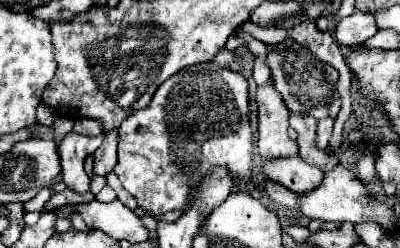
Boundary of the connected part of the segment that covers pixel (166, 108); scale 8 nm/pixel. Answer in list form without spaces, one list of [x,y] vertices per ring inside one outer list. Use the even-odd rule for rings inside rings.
[[[204,62],[204,64],[196,64],[192,68],[184,68],[180,70],[176,76],[168,78],[154,94],[152,98],[152,104],[148,108],[144,108],[142,112],[134,112],[132,116],[128,116],[128,120],[124,120],[124,124],[120,126],[120,144],[118,144],[118,164],[114,168],[116,176],[120,178],[122,186],[136,198],[138,206],[144,208],[146,212],[150,212],[152,216],[162,216],[170,210],[184,210],[190,200],[192,200],[192,190],[194,186],[198,184],[198,180],[212,168],[212,166],[226,166],[230,170],[230,174],[234,178],[242,178],[242,180],[248,180],[252,176],[252,170],[254,170],[254,162],[252,162],[252,126],[250,126],[250,120],[248,120],[248,82],[242,74],[230,70],[230,68],[224,68],[220,64],[212,64],[212,62]]]

